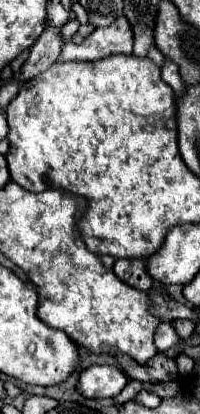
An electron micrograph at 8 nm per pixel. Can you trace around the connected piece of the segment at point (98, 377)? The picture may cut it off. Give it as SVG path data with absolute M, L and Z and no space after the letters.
M90 366L82 370L78 390L88 398L114 398L122 392L126 382L116 366Z

